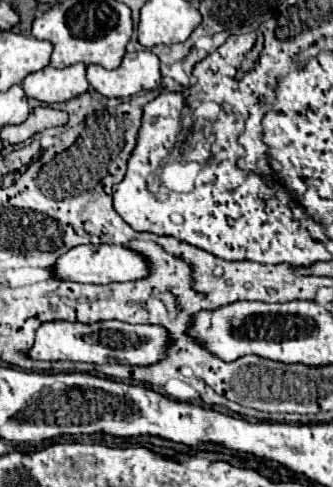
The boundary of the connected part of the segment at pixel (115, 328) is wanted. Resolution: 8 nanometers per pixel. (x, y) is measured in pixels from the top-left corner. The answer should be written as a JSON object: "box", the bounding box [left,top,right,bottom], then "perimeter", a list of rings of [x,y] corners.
{"box":[29,321,167,367],"perimeter":[[[51,321],[37,329],[35,345],[29,351],[31,359],[43,361],[83,361],[83,363],[119,363],[119,365],[139,365],[147,367],[159,363],[167,355],[167,329],[159,325],[131,325],[123,321],[101,321],[91,325]]]}

